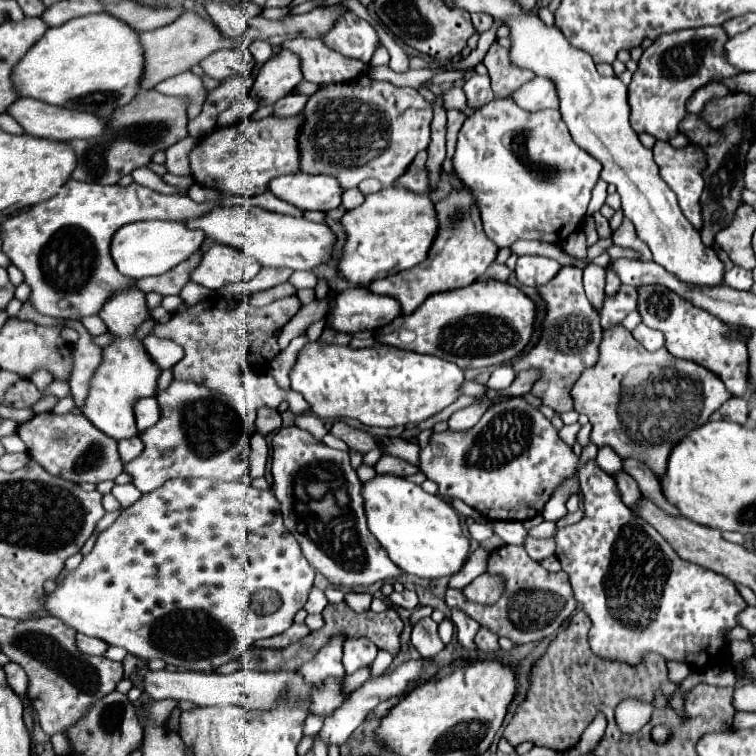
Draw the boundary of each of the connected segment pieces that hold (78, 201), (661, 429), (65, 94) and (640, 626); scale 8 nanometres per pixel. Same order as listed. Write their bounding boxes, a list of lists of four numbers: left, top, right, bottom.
[[1,180,303,318],[571,326,731,476],[11,14,143,112],[555,462,747,666]]

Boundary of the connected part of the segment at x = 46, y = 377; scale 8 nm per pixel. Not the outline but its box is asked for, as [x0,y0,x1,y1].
[31,368,53,390]

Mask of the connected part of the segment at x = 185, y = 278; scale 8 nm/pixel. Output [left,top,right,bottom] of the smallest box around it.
[137,252,201,296]

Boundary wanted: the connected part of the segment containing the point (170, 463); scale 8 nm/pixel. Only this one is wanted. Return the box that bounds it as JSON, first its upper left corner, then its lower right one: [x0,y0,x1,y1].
[125,380,255,494]

